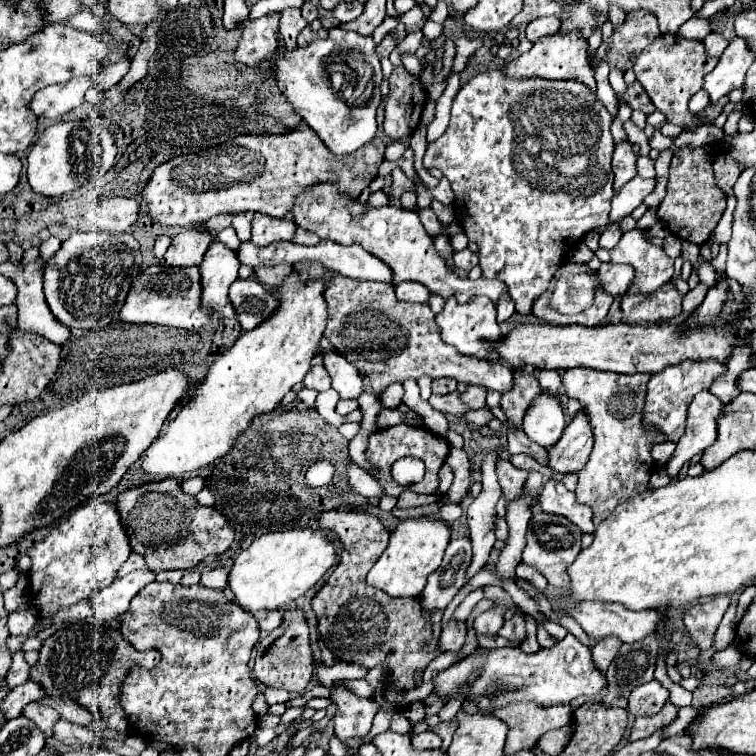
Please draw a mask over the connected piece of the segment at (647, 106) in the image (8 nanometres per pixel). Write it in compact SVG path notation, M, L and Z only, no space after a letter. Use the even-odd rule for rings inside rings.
M634 81L632 85L628 85L626 91L624 91L624 95L622 95L622 97L616 97L616 99L618 99L618 101L624 101L630 109L640 109L640 111L644 111L646 115L650 115L650 113L656 111L654 103L652 103L650 97L646 95L646 91L642 91L642 85L640 85L638 81Z

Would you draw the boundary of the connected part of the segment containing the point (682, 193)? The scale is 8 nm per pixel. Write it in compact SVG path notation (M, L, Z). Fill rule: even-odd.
M682 149L674 153L670 163L666 197L658 207L658 219L664 221L674 235L692 241L696 245L702 245L710 239L714 227L718 225L726 209L726 195L716 187L712 161L714 161L714 151L706 149Z

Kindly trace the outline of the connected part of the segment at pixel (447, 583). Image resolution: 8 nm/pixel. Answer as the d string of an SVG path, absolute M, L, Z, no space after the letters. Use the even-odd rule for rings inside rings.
M468 535L452 539L448 543L440 569L428 577L428 583L420 595L420 603L426 609L426 613L444 609L462 589L462 585L466 583L464 573L466 567L470 565L470 557L472 557L472 547Z

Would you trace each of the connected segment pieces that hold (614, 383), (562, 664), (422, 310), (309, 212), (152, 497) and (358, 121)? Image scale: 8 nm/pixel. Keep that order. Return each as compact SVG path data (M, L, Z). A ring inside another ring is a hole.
M568 369L560 375L566 395L576 397L582 403L582 409L588 413L592 425L594 447L590 459L586 461L586 469L578 473L576 499L578 503L586 503L592 507L594 523L600 525L608 517L608 511L614 511L614 507L620 505L624 499L648 491L648 477L652 473L650 445L664 441L662 435L644 431L640 423L650 375L618 375L590 369Z
M568 633L562 641L558 641L552 649L540 649L534 655L524 653L518 647L502 647L502 649L484 649L470 653L462 661L450 665L444 671L438 671L432 677L434 695L444 701L450 701L458 695L464 695L464 703L474 703L478 713L490 713L494 707L506 707L510 703L542 703L542 705L558 705L570 703L572 699L586 695L594 697L606 685L606 677L594 667L590 649L582 645L572 633ZM480 671L476 681L470 681L470 675Z
M330 273L326 287L328 325L324 337L332 347L348 359L354 367L366 373L374 393L382 393L390 383L404 383L406 379L420 379L428 375L452 377L458 383L484 385L490 391L508 391L514 373L506 363L486 363L458 355L454 347L442 343L434 313L428 303L404 303L394 295L394 285L382 281L356 281Z
M320 183L298 195L292 213L298 227L316 233L320 239L330 239L340 245L358 243L368 253L382 259L394 271L394 285L402 281L418 281L426 285L432 293L442 295L444 299L454 295L458 303L466 303L472 295L486 295L496 303L500 293L506 289L506 285L498 279L480 277L478 281L472 281L472 279L460 279L456 273L450 273L446 263L434 251L432 237L424 231L416 211L406 211L396 205L370 209L362 205L358 199L342 195L334 185Z
M176 479L130 487L118 495L116 505L130 537L130 547L144 555L146 565L156 573L168 569L192 569L206 555L224 553L234 539L234 529L224 515L214 507L200 507L194 497L184 495Z
M334 27L326 39L312 41L306 49L272 57L272 71L280 91L334 155L350 155L376 137L376 109L382 103L382 69L374 53L372 35Z

